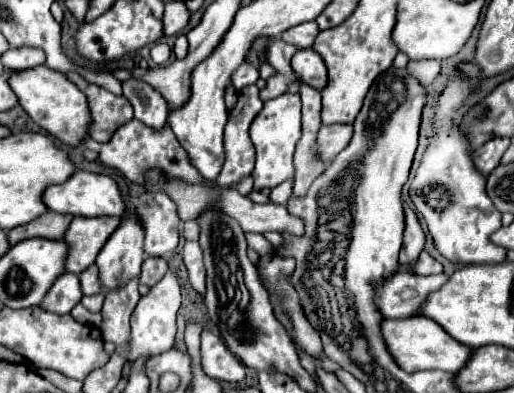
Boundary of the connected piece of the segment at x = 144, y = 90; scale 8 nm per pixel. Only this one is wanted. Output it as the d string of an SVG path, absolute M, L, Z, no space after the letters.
M125 80L123 94L135 108L135 118L151 128L163 128L167 122L167 104L159 92L141 80Z

